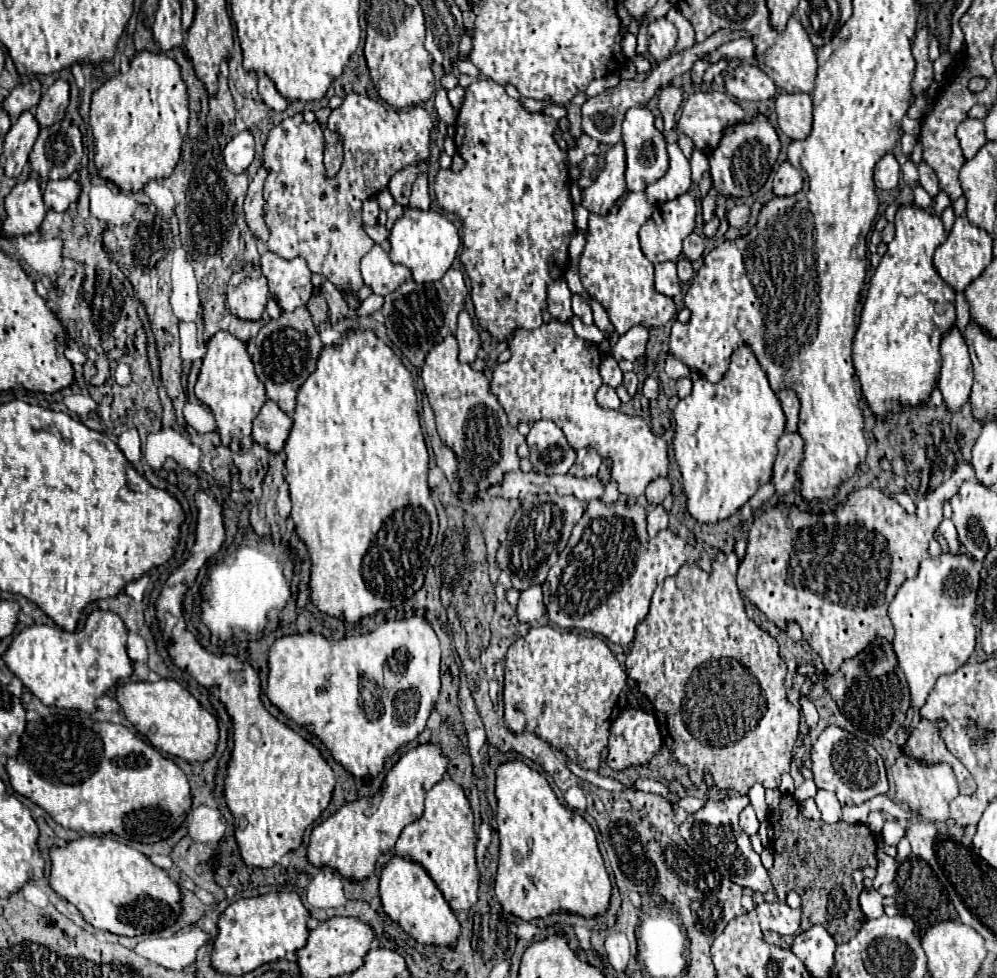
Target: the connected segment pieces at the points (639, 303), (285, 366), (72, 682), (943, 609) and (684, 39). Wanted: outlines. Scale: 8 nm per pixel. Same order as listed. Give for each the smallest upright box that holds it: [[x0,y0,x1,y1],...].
[[580,192,676,334],[252,306,322,416],[4,610,132,714],[888,552,980,708],[666,6,694,54]]

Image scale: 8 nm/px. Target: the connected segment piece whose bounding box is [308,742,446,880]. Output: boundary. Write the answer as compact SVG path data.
M426 742L408 750L386 774L380 790L374 796L364 796L344 804L312 830L308 860L314 866L330 866L338 870L344 878L364 880L372 876L378 856L394 848L404 826L422 816L424 794L436 782L440 782L444 774L446 754L438 744Z

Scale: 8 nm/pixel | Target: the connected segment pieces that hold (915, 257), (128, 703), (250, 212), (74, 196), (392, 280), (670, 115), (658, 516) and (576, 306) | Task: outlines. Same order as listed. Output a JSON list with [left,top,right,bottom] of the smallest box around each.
[[854,204,954,418],[116,680,220,762],[244,168,270,240],[44,178,80,212],[362,246,410,296],[660,82,684,142],[648,504,668,536],[572,294,592,324]]

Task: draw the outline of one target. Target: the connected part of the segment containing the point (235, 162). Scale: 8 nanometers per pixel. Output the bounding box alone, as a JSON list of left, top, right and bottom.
[224,130,256,174]

